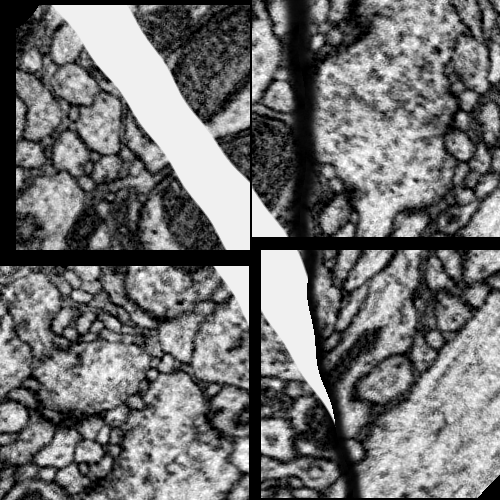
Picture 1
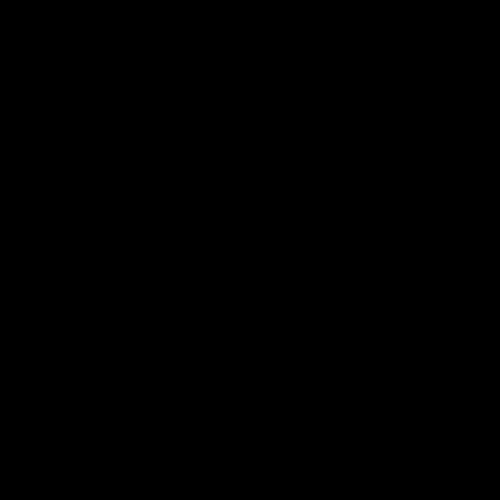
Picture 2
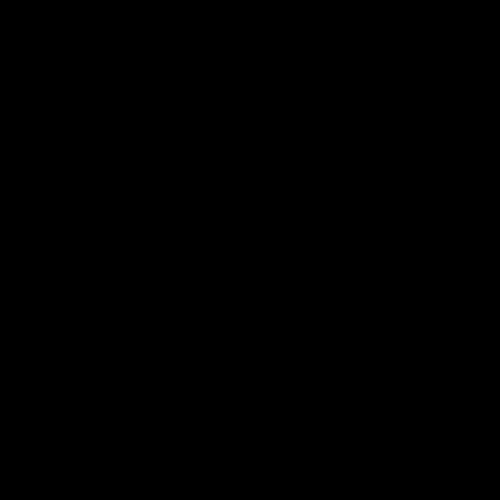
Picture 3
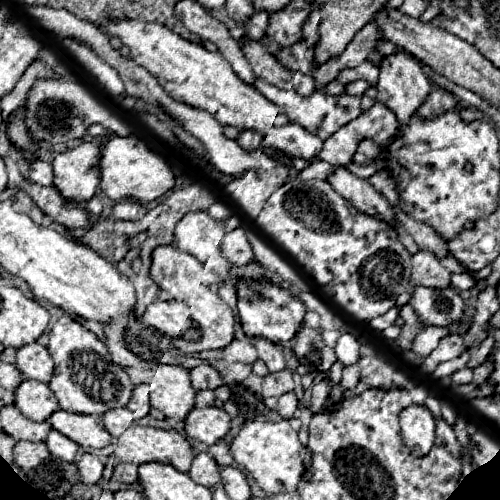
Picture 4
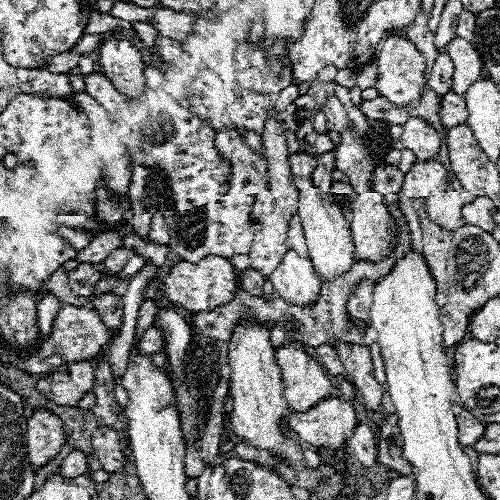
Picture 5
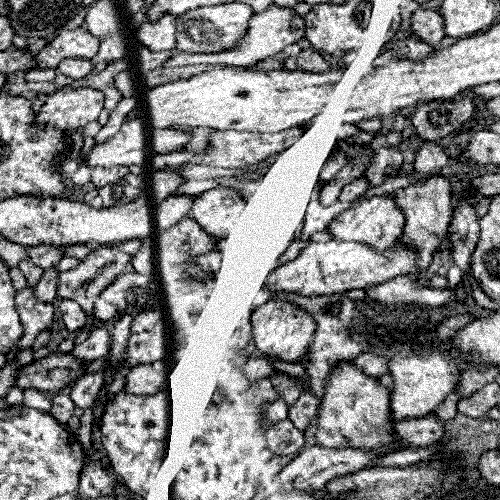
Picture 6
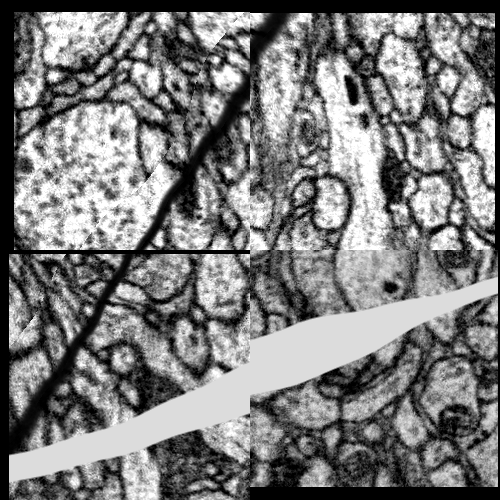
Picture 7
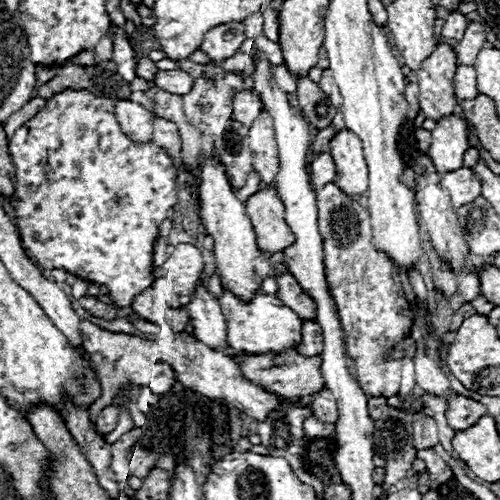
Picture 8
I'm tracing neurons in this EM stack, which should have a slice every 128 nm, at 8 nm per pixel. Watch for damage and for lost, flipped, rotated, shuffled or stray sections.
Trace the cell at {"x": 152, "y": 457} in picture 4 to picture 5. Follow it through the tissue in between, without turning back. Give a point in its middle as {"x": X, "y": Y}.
{"x": 479, "y": 176}

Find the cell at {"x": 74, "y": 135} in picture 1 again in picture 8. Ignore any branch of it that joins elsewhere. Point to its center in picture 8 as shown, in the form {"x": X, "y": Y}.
{"x": 436, "y": 76}

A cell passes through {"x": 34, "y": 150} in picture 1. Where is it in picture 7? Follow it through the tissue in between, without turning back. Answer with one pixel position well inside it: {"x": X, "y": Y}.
{"x": 459, "y": 131}

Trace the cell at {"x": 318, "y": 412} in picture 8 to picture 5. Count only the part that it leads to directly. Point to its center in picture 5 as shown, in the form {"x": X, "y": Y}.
{"x": 363, "y": 444}

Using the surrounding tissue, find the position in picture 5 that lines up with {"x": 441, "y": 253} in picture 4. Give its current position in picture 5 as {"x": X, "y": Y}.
{"x": 88, "y": 114}

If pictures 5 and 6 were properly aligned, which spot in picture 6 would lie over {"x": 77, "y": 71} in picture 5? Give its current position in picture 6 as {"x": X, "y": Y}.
{"x": 82, "y": 408}

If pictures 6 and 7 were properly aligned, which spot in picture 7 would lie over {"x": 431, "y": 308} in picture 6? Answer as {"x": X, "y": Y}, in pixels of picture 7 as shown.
{"x": 186, "y": 440}

